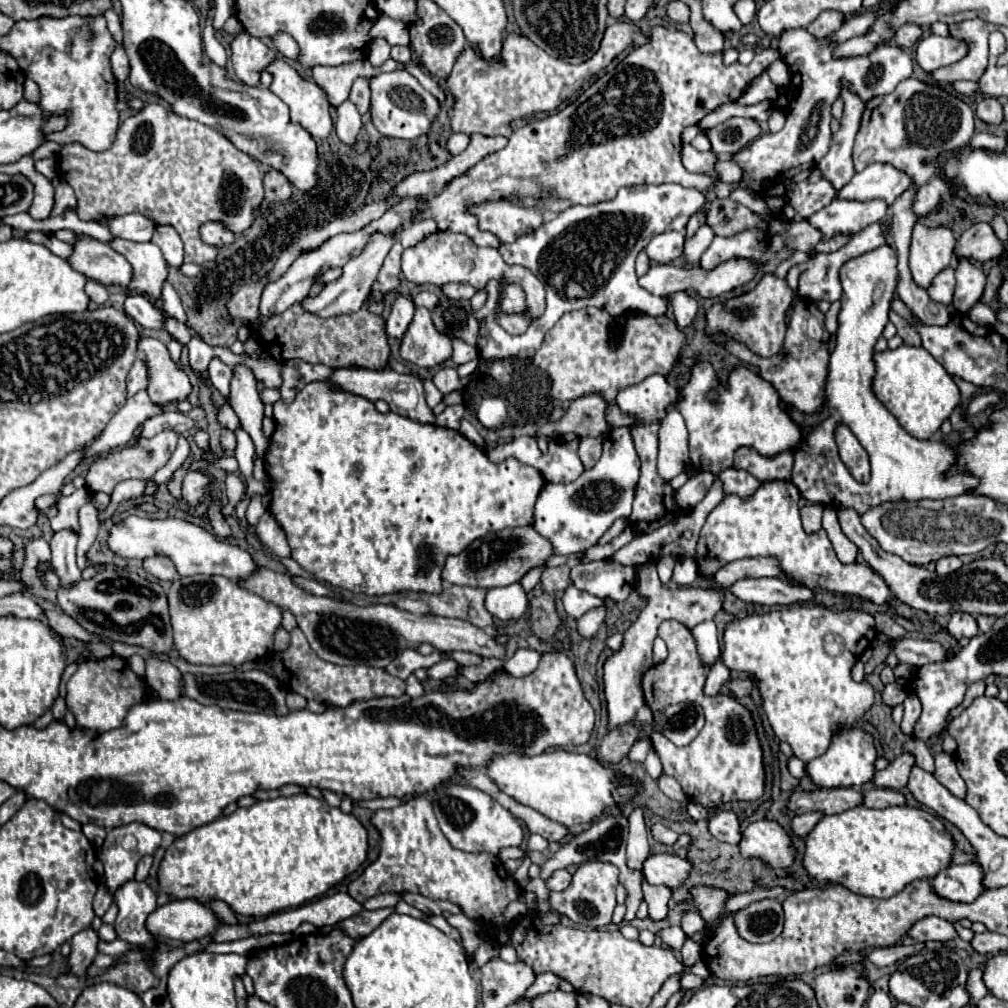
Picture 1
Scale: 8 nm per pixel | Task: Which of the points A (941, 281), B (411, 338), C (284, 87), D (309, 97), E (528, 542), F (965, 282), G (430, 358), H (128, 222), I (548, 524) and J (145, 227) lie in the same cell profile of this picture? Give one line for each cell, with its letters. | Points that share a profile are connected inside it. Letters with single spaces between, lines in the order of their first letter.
A
B G
C D
E
F
H J
I

